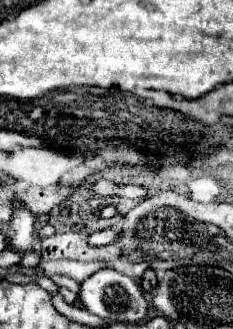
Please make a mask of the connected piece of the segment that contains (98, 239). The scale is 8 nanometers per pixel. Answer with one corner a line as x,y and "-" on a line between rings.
107,228
103,231
92,233
89,236
89,240
91,240
91,244
110,244
117,240
119,236
119,233
111,228

